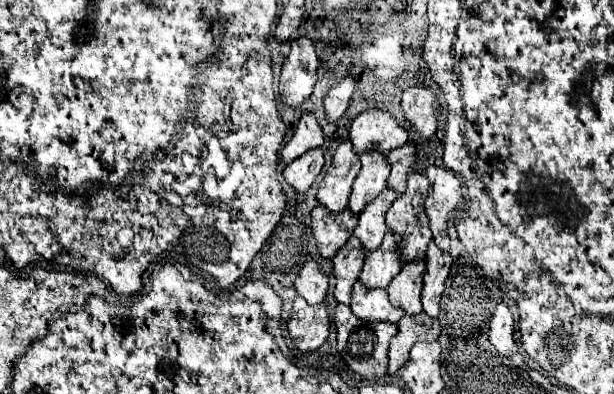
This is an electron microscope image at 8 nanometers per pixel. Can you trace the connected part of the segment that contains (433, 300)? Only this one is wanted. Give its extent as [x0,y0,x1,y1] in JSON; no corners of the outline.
[422,242,453,318]

